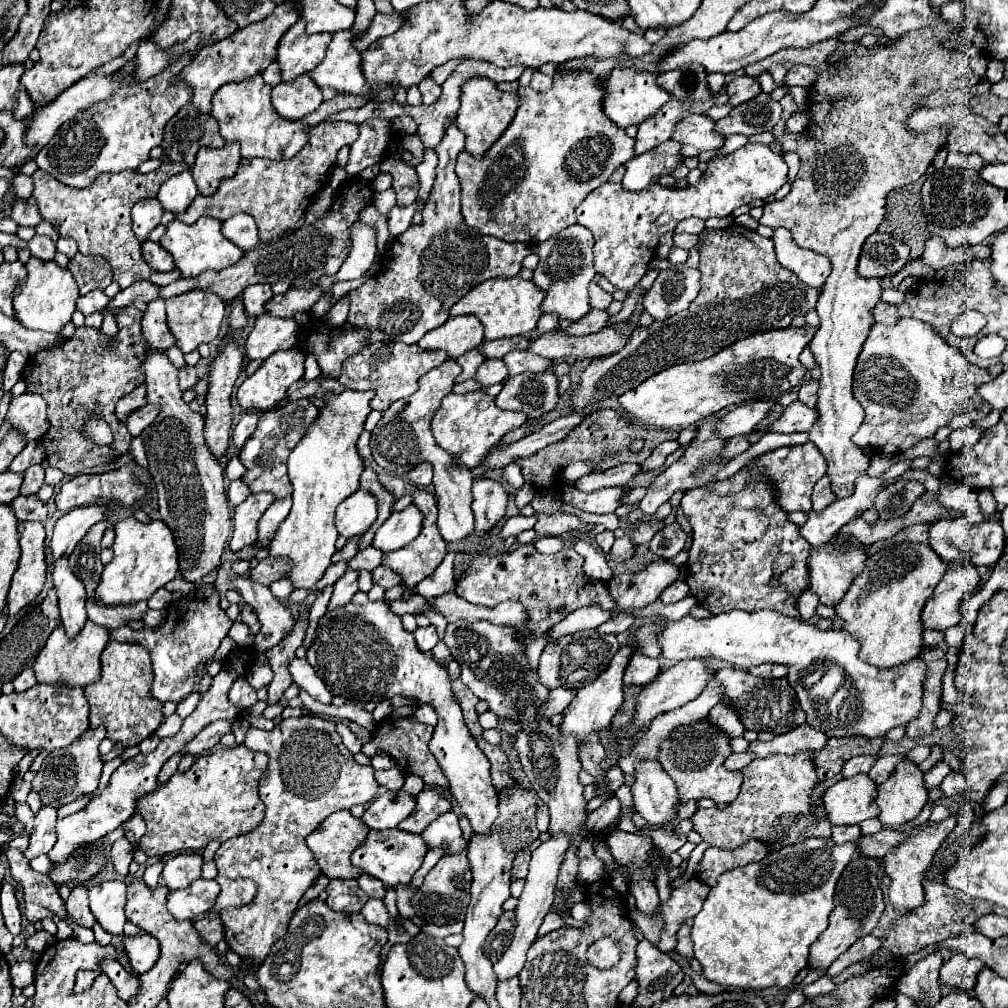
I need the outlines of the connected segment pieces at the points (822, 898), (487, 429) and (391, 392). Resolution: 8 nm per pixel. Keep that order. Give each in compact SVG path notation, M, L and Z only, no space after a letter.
M808 839L802 845L784 847L758 863L748 863L746 867L722 873L692 923L694 957L700 961L704 977L712 983L740 989L766 989L772 985L792 987L798 971L806 967L810 945L826 929L834 909L836 881L856 853L858 843L836 845L824 839Z
M474 391L474 393L466 393L466 395L456 395L450 393L442 399L440 409L434 413L432 419L432 433L436 443L448 451L454 459L458 459L460 465L464 467L476 467L484 455L488 453L488 449L492 445L496 445L508 431L520 427L522 423L526 423L526 415L516 413L516 411L502 411L494 405L494 399L490 395L486 395L486 391Z
M372 343L368 347L364 347L360 353L352 355L350 359L346 359L346 363L342 365L342 373L338 377L338 381L348 387L348 389L356 389L356 391L366 391L366 389L374 389L374 409L378 411L386 411L390 407L390 403L410 397L416 389L418 389L418 379L438 367L440 363L444 363L448 359L446 351L424 351L418 345L406 345L406 343Z

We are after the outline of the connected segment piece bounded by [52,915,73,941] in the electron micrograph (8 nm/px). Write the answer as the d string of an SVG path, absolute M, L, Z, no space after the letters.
M54 915L52 917L52 920L54 921L58 928L57 934L55 935L57 941L73 937L73 931L71 927L67 924L65 919L62 919L59 916Z

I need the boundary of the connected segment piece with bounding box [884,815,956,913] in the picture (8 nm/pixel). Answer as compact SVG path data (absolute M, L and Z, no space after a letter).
M948 817L940 823L926 823L922 827L912 829L914 835L910 835L910 839L906 839L906 843L900 843L898 847L894 847L890 851L890 855L884 857L884 869L886 875L890 877L890 887L888 887L888 899L892 903L894 909L902 911L902 913L910 913L918 907L922 907L924 901L924 877L926 871L932 863L932 857L936 853L936 849L942 845L942 841L948 837L948 833L956 827L956 817Z

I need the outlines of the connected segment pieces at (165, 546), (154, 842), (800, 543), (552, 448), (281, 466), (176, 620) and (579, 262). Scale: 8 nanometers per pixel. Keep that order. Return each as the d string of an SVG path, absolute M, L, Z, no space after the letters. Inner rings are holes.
M128 517L116 525L116 539L114 539L114 559L104 567L98 587L94 591L94 601L102 605L134 605L138 601L150 599L160 587L172 581L178 573L178 549L172 537L172 531L166 527L164 521L150 521L148 525L140 523L134 517Z
M236 745L198 757L186 773L176 771L166 783L160 783L154 791L136 801L134 815L140 815L146 821L146 833L138 841L138 849L148 857L162 857L178 851L202 851L212 839L222 843L230 837L254 831L264 819L258 779L266 767L266 753Z
M746 467L724 481L714 481L706 487L686 491L680 505L694 529L694 541L688 551L690 573L686 583L690 585L690 595L694 595L700 601L700 605L706 605L712 613L728 613L732 609L742 609L742 611L774 609L788 617L800 619L796 599L800 591L808 587L806 557L810 553L810 545L806 543L806 539L802 539L798 527L792 521L788 521L788 513L782 511L778 503L778 493L774 491L774 483L766 479L766 475L752 473ZM782 553L792 557L792 565L788 571L780 575L782 587L770 589L770 581L774 575L774 561Z
M598 409L590 415L586 415L582 419L582 423L578 427L574 427L564 439L560 439L558 443L552 443L548 447L544 447L542 451L538 451L536 455L532 455L530 459L520 459L516 461L518 465L522 465L522 475L526 479L526 483L532 483L536 487L550 487L554 483L560 483L558 475L562 471L562 467L570 465L572 461L580 461L580 459L598 459L598 469L596 471L606 471L612 465L618 463L626 463L626 461L636 461L642 463L656 445L660 445L662 441L668 439L678 439L678 429L646 429L642 425L630 423L624 417L620 417L614 409ZM636 439L644 441L642 451L634 453L632 451L632 443ZM602 453L616 453L614 459L602 459Z
M298 399L294 403L288 403L286 407L280 407L260 417L254 435L246 441L246 445L242 447L238 455L242 465L246 467L242 481L250 487L252 493L268 491L276 499L284 499L292 495L292 487L290 487L288 471L286 471L286 459L290 451L296 447L296 443L302 439L302 435L306 435L306 431L316 423L318 415L320 415L320 409L310 399Z
M218 591L206 601L184 599L178 603L170 603L166 611L168 615L164 623L156 629L148 627L144 631L132 631L128 625L124 625L110 633L116 641L136 641L150 651L154 665L154 685L150 693L162 703L182 701L194 691L196 665L202 661L206 663L210 657L214 657L220 641L228 635L228 629L232 625L226 611L218 605Z
M582 225L566 227L558 233L558 237L548 239L546 243L540 243L534 247L534 253L538 255L538 267L534 271L534 283L538 287L546 289L546 299L542 303L544 313L556 313L560 321L578 321L590 311L590 295L588 287L594 279L594 237L592 233Z

